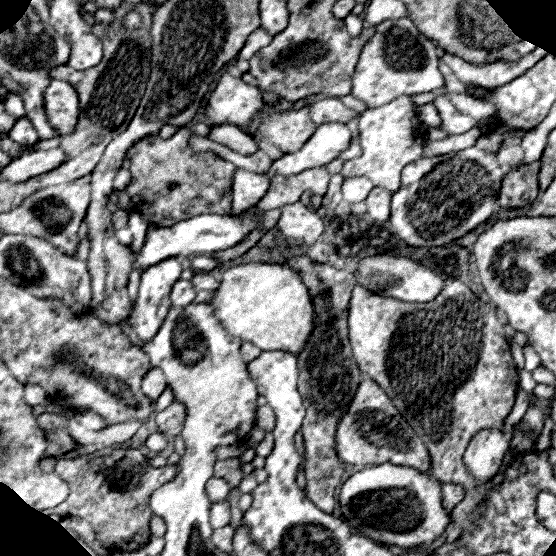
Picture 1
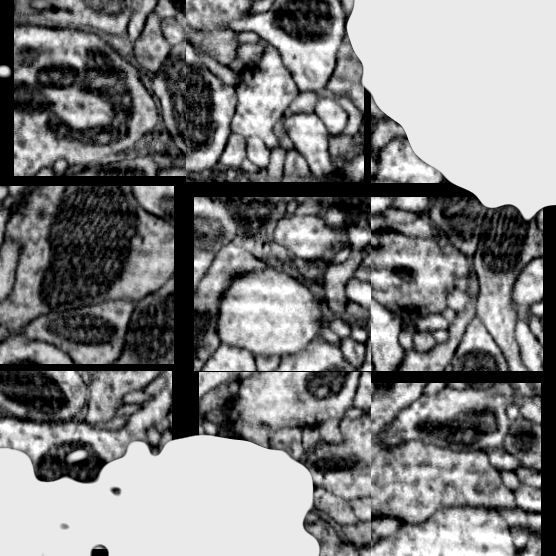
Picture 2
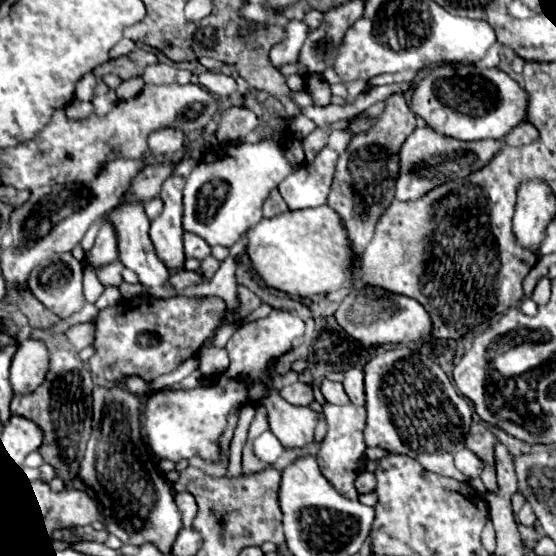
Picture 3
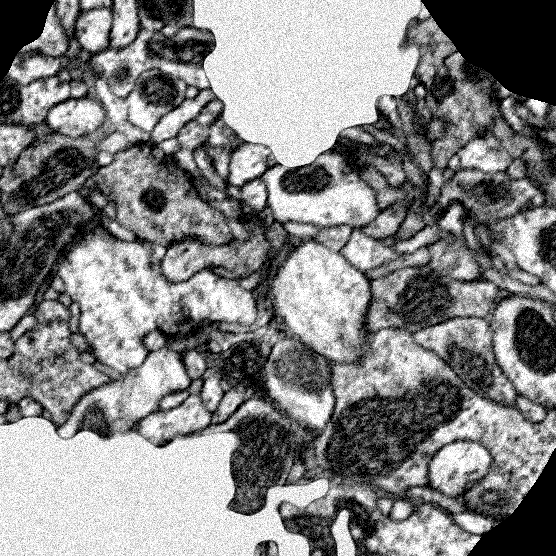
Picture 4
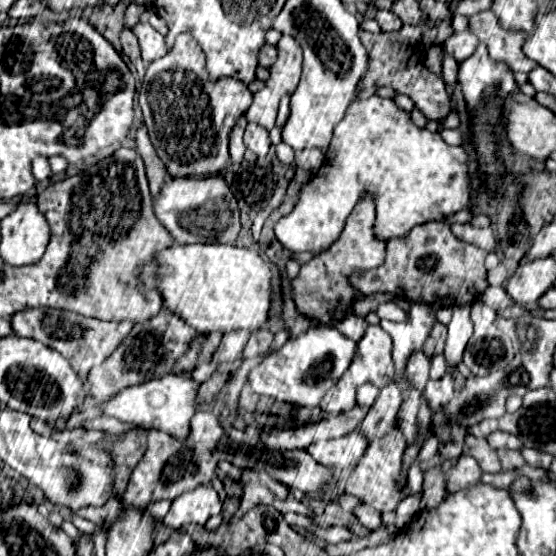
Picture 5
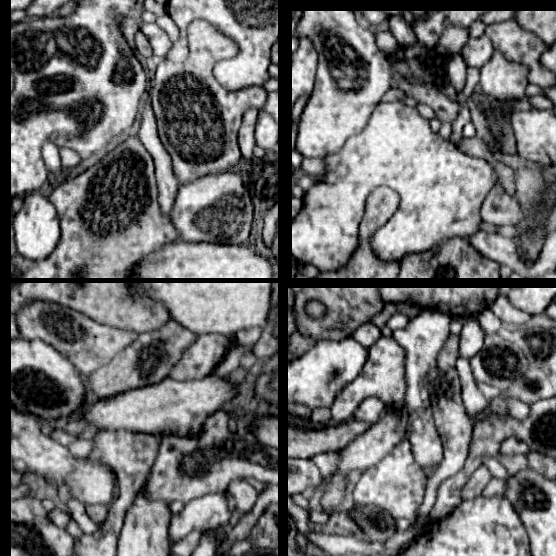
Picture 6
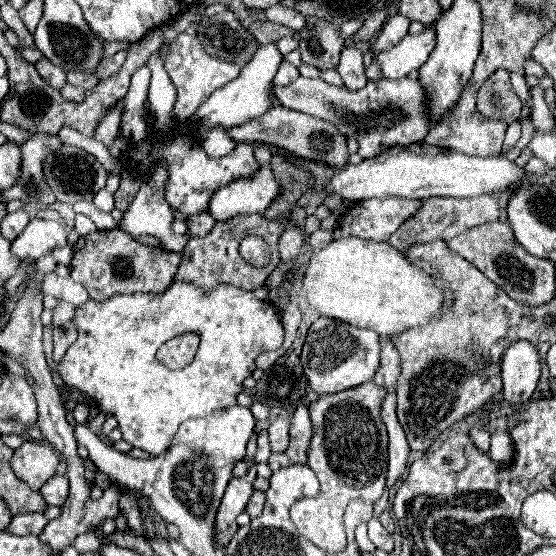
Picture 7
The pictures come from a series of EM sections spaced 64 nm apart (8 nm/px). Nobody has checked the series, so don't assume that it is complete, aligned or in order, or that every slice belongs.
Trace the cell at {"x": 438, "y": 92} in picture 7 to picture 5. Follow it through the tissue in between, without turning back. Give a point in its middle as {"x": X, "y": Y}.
{"x": 132, "y": 538}

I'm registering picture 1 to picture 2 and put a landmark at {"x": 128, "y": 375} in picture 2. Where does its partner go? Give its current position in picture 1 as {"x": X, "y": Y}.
{"x": 325, "y": 444}

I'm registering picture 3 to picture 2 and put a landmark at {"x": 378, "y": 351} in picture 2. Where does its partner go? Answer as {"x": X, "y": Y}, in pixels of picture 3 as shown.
{"x": 150, "y": 255}

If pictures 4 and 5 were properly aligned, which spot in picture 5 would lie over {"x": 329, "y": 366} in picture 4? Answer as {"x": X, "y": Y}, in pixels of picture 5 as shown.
{"x": 183, "y": 241}

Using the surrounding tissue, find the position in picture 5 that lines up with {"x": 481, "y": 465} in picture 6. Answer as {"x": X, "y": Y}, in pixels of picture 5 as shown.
{"x": 471, "y": 455}

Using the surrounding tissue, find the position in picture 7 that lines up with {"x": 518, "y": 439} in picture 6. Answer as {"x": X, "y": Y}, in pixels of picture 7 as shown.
{"x": 71, "y": 97}

